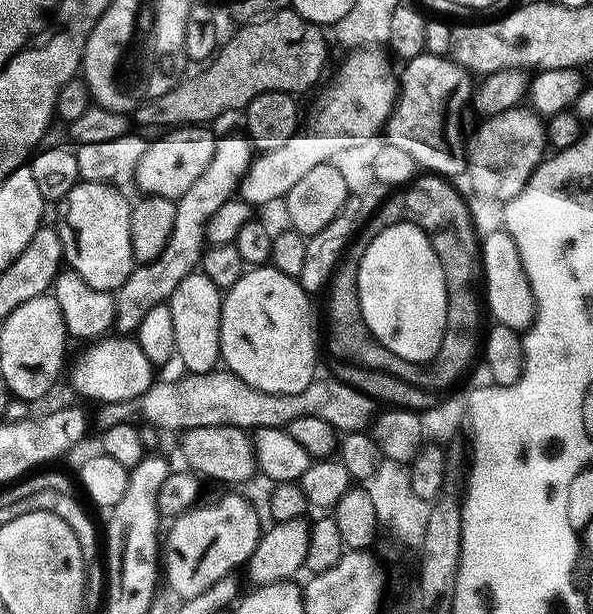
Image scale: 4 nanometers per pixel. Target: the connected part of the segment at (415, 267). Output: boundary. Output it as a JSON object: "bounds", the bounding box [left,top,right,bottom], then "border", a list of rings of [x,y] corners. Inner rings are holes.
{"bounds":[359,222,446,364],"border":[[[395,222],[372,238],[359,262],[359,296],[364,322],[392,354],[424,364],[440,350],[446,329],[446,269],[431,237],[418,225]]]}

